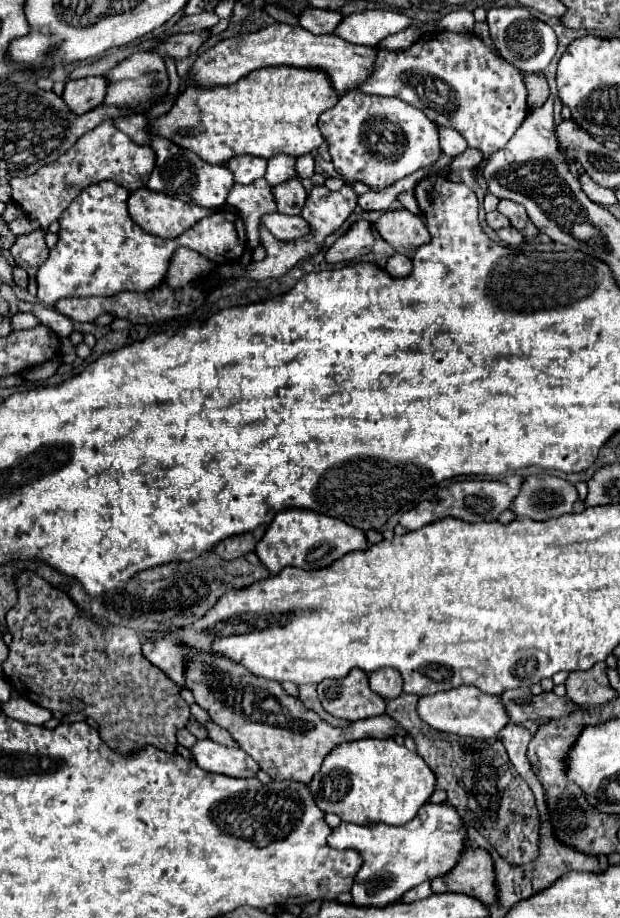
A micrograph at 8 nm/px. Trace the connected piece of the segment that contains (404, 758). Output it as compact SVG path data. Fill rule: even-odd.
M356 739L336 745L326 755L308 789L324 813L336 813L342 821L404 825L430 799L436 789L436 777L418 753L408 751L394 739Z

